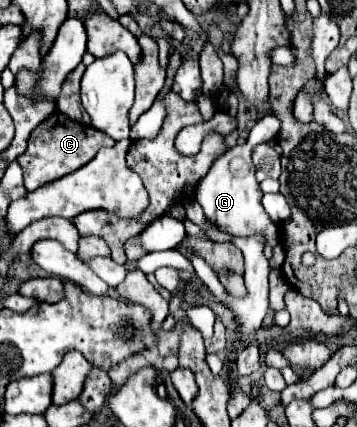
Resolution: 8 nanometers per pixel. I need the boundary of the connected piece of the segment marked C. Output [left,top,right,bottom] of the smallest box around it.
[18,111,116,191]

